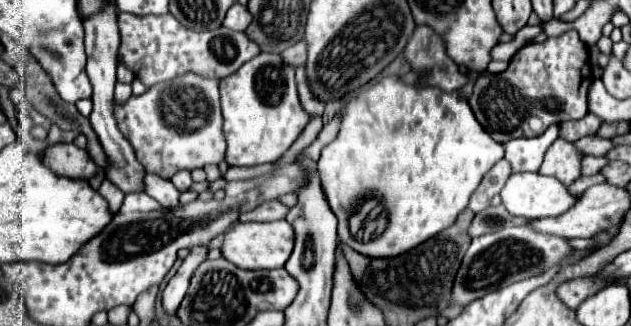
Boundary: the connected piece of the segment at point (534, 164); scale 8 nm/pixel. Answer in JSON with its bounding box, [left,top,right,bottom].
[505,123,559,171]

